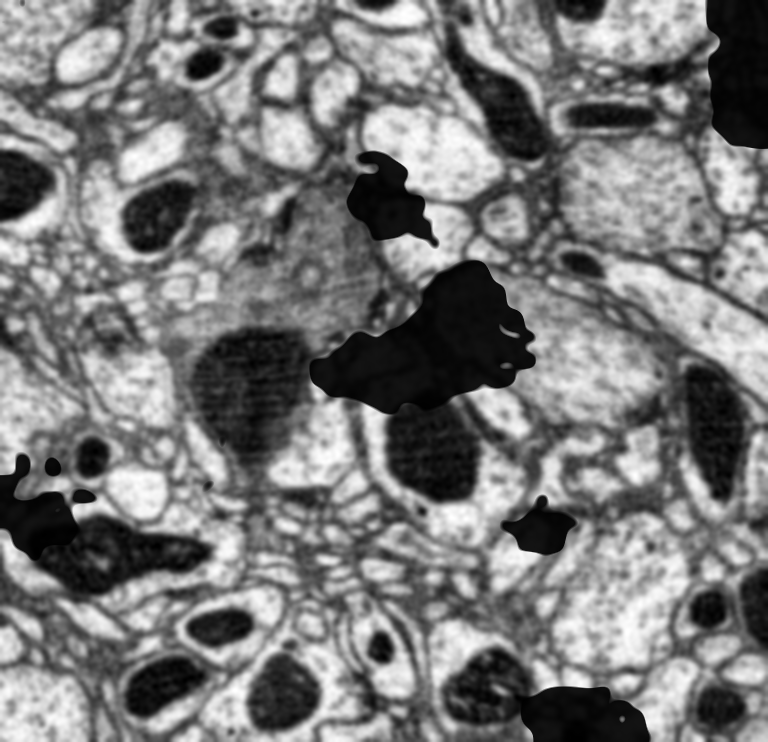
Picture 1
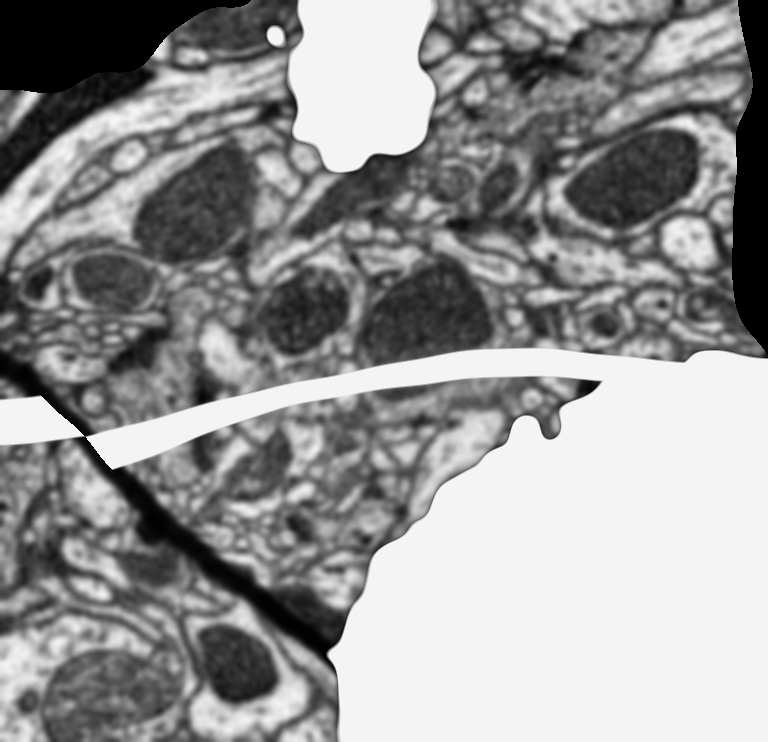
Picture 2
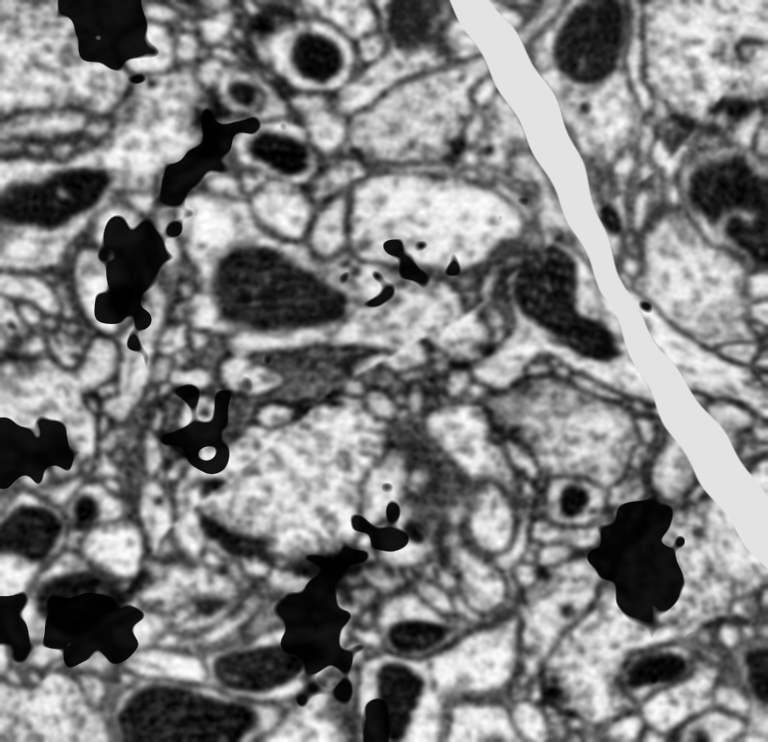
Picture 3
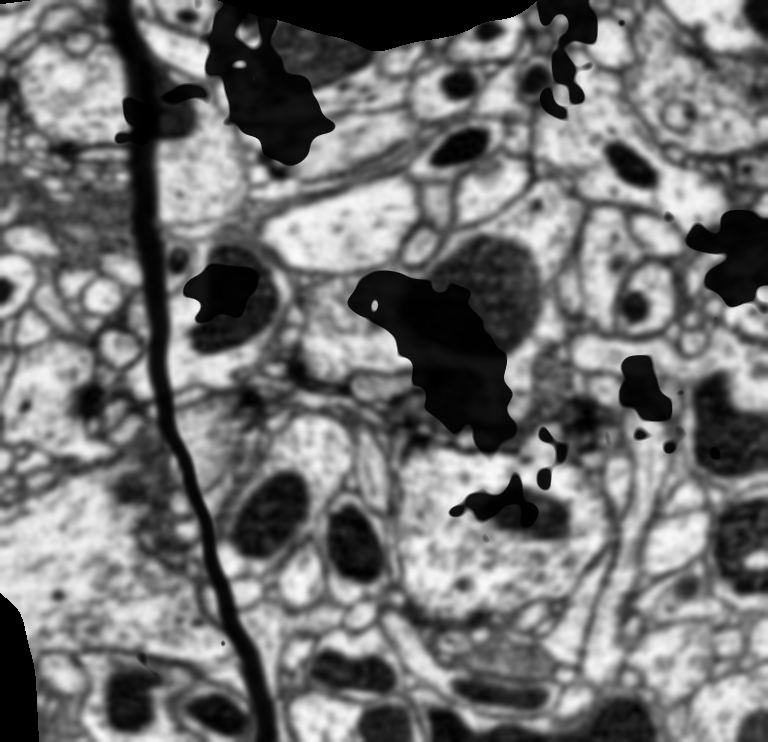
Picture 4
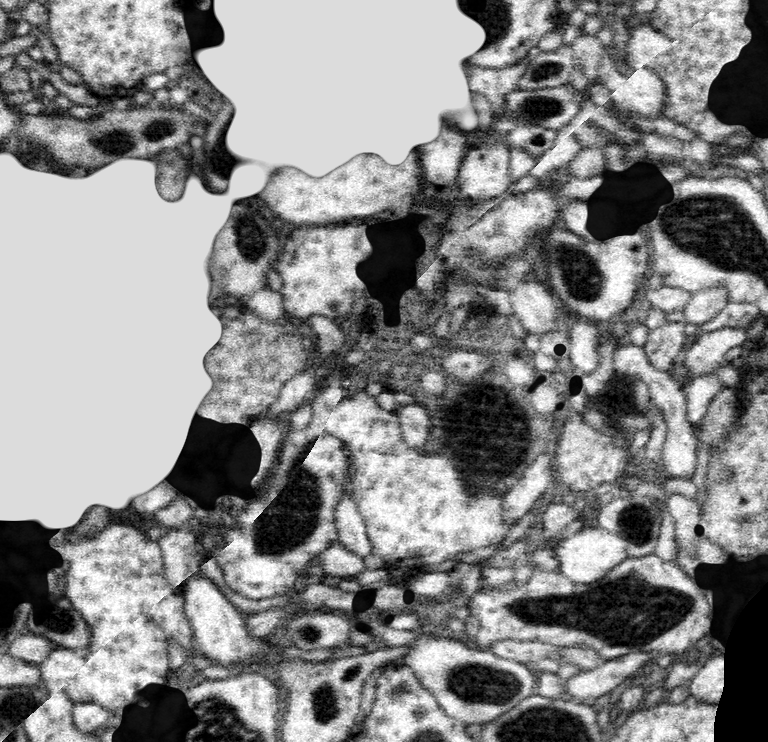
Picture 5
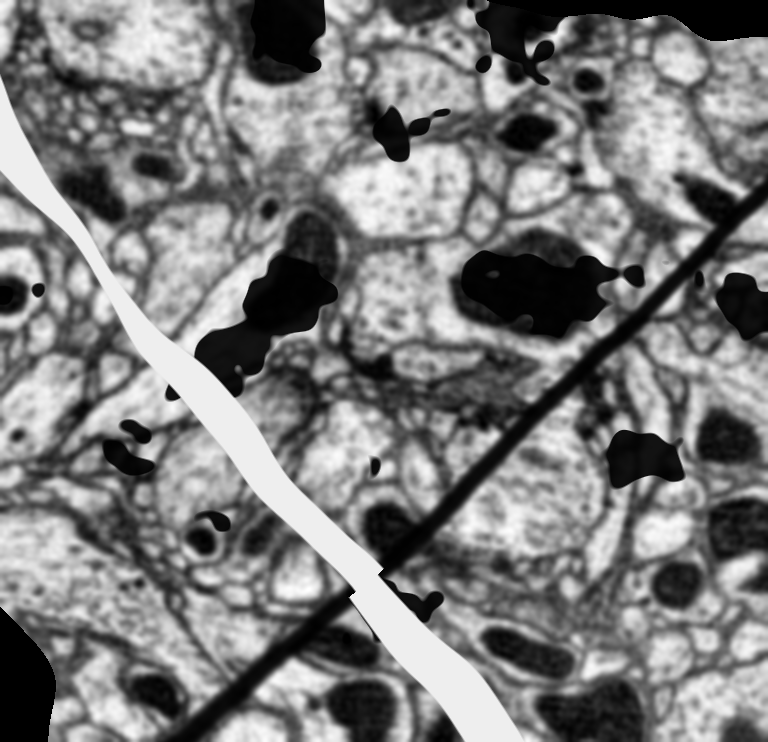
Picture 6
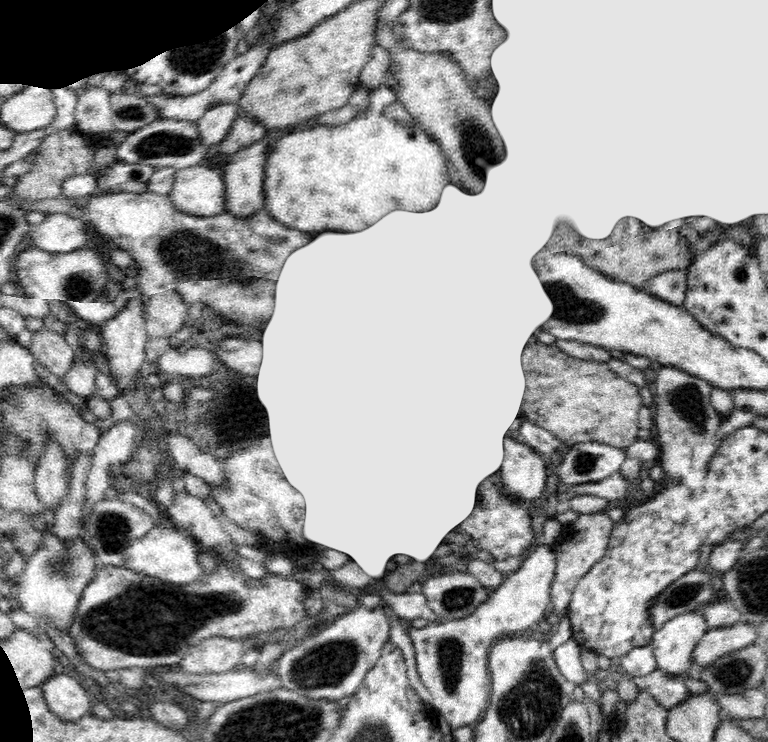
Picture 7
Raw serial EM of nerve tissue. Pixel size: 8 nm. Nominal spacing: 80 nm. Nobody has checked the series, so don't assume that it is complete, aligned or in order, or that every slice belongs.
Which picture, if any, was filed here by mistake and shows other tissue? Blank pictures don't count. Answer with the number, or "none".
2

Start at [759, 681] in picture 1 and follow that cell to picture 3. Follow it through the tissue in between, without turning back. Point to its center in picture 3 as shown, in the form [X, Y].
[701, 738]

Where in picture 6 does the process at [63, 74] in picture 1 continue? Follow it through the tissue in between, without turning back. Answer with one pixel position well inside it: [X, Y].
[676, 56]

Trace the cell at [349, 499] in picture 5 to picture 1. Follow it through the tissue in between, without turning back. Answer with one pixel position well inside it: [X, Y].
[357, 483]

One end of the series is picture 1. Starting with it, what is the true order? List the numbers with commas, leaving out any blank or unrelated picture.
1, 5, 7, 3, 6, 4

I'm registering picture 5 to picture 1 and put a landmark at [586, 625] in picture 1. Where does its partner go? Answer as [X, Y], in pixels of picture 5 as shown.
[135, 663]

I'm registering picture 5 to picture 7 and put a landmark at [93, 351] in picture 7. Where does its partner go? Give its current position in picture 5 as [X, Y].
[615, 352]

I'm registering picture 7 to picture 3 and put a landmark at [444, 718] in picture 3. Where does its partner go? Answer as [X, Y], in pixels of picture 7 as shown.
[493, 668]

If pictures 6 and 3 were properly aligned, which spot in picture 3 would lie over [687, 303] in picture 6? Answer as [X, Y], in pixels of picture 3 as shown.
[83, 322]

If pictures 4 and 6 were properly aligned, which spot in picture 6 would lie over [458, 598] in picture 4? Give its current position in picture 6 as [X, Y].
[485, 542]

